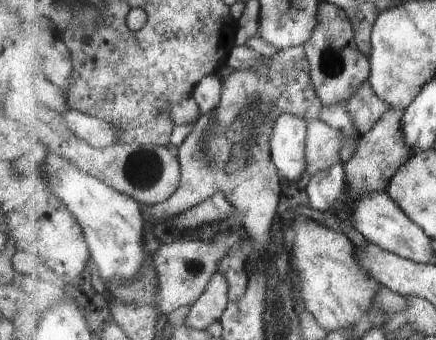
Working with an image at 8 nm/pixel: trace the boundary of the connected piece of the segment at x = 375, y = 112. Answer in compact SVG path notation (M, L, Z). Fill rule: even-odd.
M365 81L357 95L351 99L349 113L359 131L367 135L375 129L383 115L387 115L389 109L391 106L375 91L372 83Z

